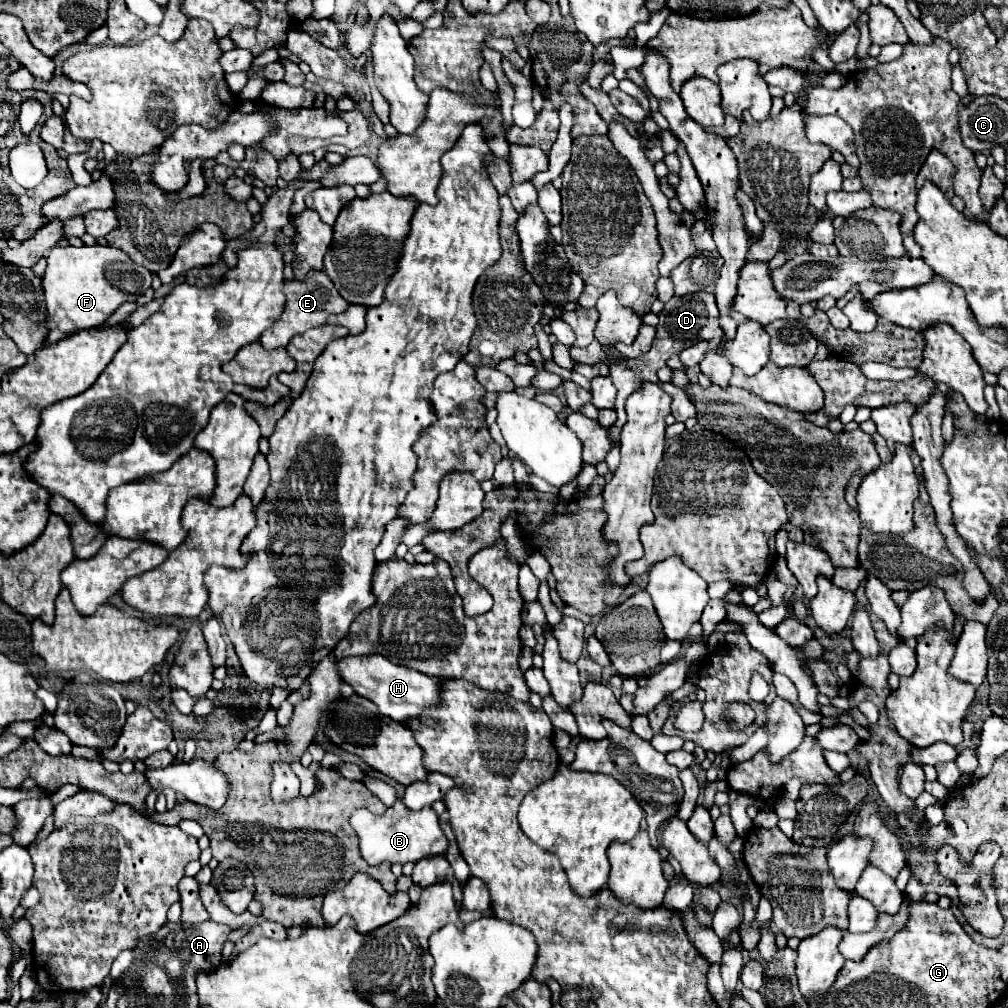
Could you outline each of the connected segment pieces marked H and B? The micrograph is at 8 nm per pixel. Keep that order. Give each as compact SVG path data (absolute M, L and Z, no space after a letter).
M386 656L342 658L338 660L338 672L342 680L350 684L358 696L372 700L378 706L380 714L400 724L408 724L410 718L436 710L436 704L440 704L440 680L424 676L422 672L412 672L404 666L396 666Z
M396 798L396 802L390 808L386 808L386 812L380 816L368 810L356 810L350 818L350 824L360 838L360 852L368 864L406 864L446 852L446 836L442 834L438 816L430 806L426 806L420 812L414 812L402 802L402 798Z

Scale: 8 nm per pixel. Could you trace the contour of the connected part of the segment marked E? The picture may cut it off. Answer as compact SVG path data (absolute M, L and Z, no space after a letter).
M308 272L302 282L300 280L288 280L284 286L284 294L286 294L286 306L284 306L280 318L260 338L264 348L286 346L292 336L302 334L310 328L324 326L330 314L340 314L348 308L348 302L338 294L336 286L332 284L332 280L324 272Z

